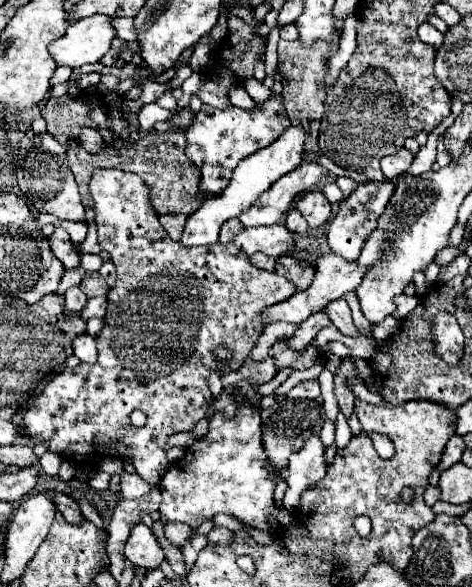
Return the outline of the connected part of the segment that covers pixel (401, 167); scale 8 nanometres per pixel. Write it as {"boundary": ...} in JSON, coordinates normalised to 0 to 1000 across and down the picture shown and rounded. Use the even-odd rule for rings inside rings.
{"boundary":[[[847,256],[847,259],[835,262],[835,266],[809,269],[809,293],[814,293],[822,303],[835,303],[835,300],[860,293],[860,290],[869,286],[873,273],[877,273],[877,266],[873,266],[864,256]]]}

